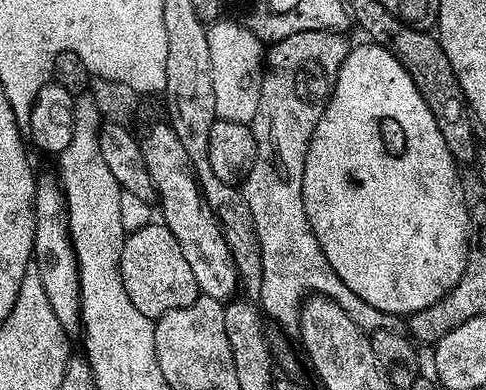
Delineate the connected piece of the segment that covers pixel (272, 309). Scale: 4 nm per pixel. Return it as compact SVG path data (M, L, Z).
M299 31L299 35L291 35L282 41L274 41L268 46L267 56L263 61L261 90L259 91L259 111L255 111L255 119L251 122L255 141L255 157L249 174L243 182L243 196L251 211L251 219L255 223L259 251L263 259L263 279L259 290L260 308L264 316L281 325L296 326L303 302L310 295L320 295L334 301L355 323L371 334L375 331L395 331L405 333L406 322L393 313L384 313L371 303L363 303L339 275L327 263L327 255L319 247L319 239L311 231L311 223L307 219L307 211L303 207L303 167L307 159L309 141L313 137L315 127L327 107L329 97L333 93L333 84L339 75L339 67L349 53L350 42L344 41L341 33L327 31Z

